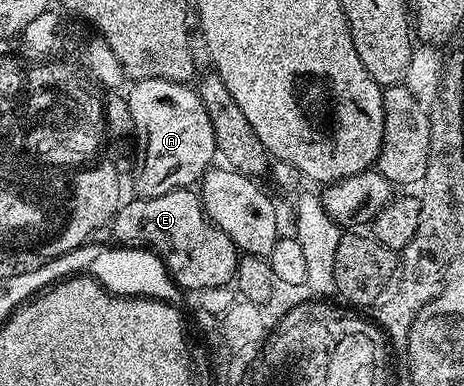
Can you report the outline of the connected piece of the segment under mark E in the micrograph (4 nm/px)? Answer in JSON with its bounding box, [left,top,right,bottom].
[109,190,240,291]

